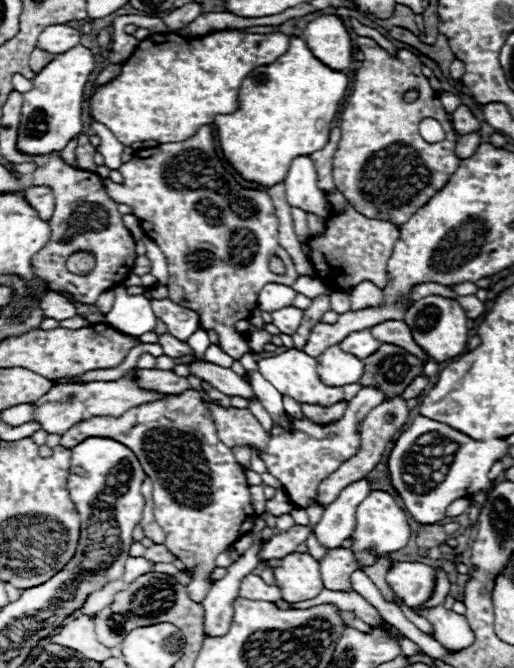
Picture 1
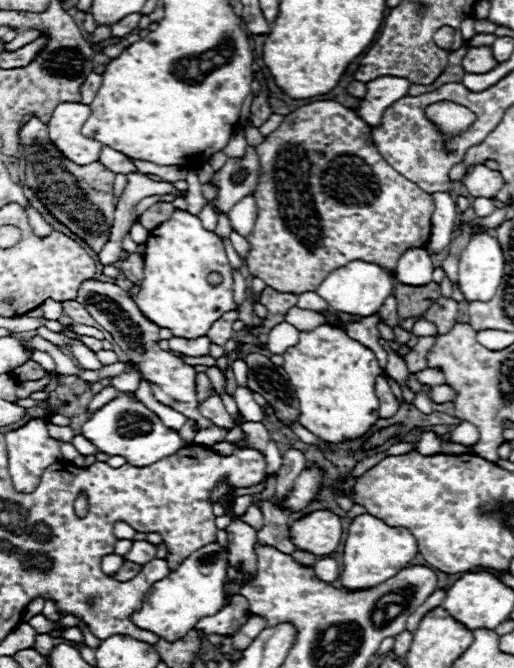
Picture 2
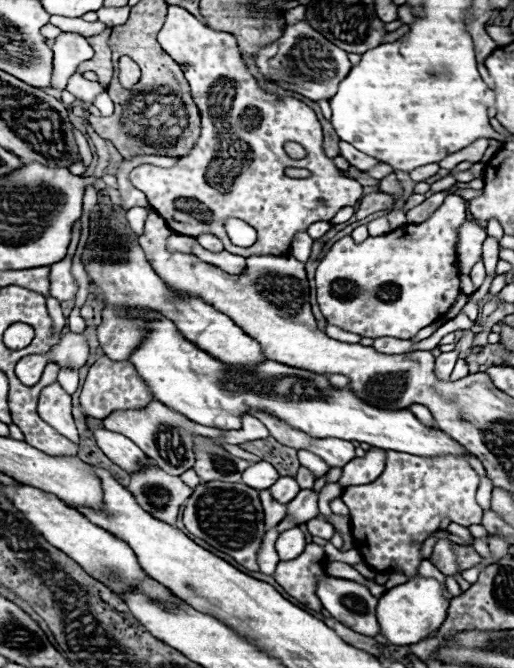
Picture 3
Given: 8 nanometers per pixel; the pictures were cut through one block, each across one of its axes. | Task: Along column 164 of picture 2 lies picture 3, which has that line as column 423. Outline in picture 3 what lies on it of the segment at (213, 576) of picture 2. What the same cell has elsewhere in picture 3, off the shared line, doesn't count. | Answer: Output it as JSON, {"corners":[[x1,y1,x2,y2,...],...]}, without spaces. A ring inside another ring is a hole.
{"corners":[[414,576,406,584,386,590,384,596,378,600,376,618,380,624,380,634,386,636,390,644,398,646,410,646,422,642,434,630,438,630,438,626,442,626,448,614,448,604,450,602,444,598,444,586,436,578]]}

